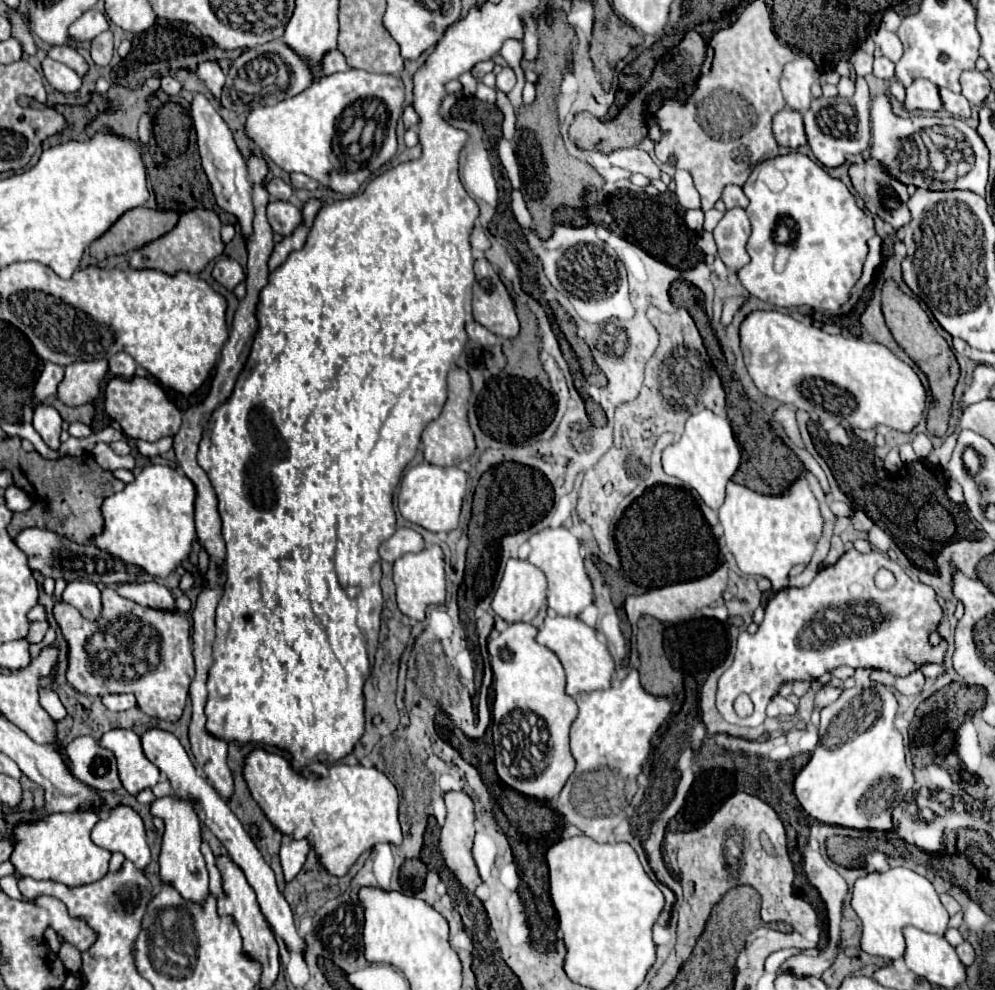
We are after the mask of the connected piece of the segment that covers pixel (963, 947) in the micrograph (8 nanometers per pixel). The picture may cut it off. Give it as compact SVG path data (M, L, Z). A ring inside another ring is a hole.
M963 941L963 943L957 945L955 949L957 949L957 955L959 955L961 963L963 963L965 967L969 967L969 965L973 963L973 959L975 959L975 951L973 951L971 943L969 943L969 941Z

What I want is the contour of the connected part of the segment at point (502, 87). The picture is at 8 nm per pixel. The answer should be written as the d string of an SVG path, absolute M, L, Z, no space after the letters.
M503 67L499 73L497 73L497 83L495 87L503 93L509 93L513 87L515 87L515 73L509 69L509 67Z

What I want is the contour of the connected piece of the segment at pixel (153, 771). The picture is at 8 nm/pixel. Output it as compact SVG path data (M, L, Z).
M113 729L105 733L99 743L115 753L121 783L131 795L137 795L147 787L155 787L159 781L159 769L145 757L141 737L137 733L131 729Z

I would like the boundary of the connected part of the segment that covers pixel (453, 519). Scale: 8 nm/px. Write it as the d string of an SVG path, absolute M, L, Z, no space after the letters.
M419 463L403 475L399 497L397 497L399 511L407 521L421 525L433 533L453 531L459 523L465 489L467 489L465 471L461 471L457 467L437 467L431 463Z

